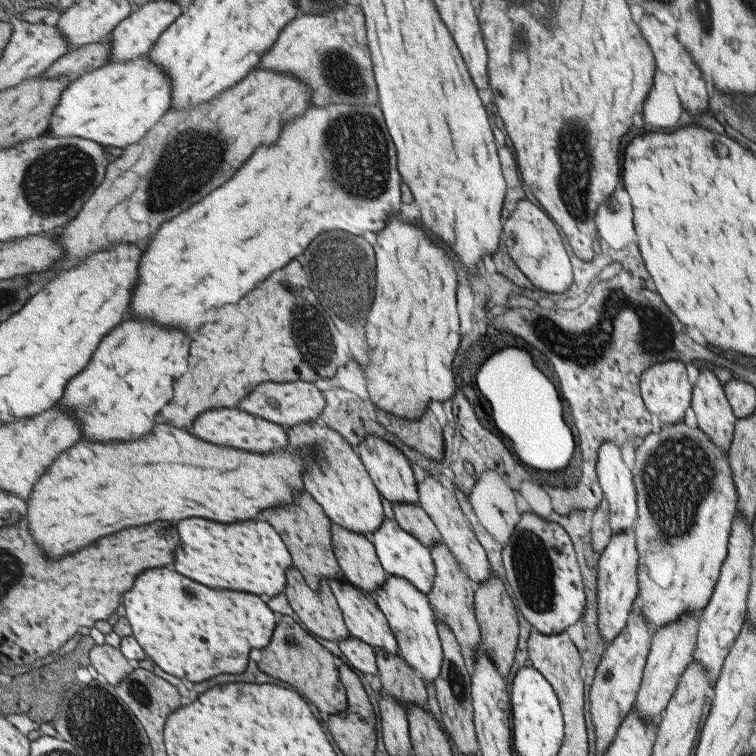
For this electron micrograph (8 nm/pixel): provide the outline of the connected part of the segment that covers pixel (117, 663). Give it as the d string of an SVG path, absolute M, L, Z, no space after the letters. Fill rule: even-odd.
M110 645L94 646L89 653L90 661L97 670L107 677L109 684L118 686L136 669L134 662L130 661L121 649Z

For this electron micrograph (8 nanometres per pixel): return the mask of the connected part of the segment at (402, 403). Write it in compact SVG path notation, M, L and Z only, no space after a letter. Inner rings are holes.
M399 216L389 218L389 226L377 232L373 250L377 262L377 294L373 296L369 318L365 318L365 330L369 330L369 354L373 354L373 360L369 360L367 365L359 365L358 368L375 409L413 420L422 415L427 402L447 400L455 390L455 380L451 372L451 362L459 348L459 316L455 310L455 268L453 260L443 248L435 246L435 242L429 240L421 228L399 220Z

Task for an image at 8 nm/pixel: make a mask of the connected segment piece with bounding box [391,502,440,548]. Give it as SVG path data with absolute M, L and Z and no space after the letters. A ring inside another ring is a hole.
M393 502L391 508L394 514L393 518L398 522L398 525L424 543L426 547L429 548L440 542L440 534L436 526L418 505Z

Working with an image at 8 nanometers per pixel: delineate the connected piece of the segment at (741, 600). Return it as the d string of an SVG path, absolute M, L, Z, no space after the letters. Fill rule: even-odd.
M736 514L731 521L730 535L727 543L727 556L721 563L717 582L713 587L711 598L703 609L699 610L698 631L694 657L699 665L703 665L710 682L715 682L723 668L725 658L736 641L744 623L747 593L750 585L750 556L753 546L751 522L746 522L742 514Z

